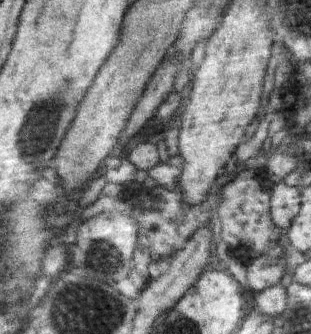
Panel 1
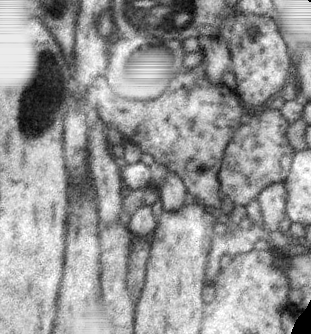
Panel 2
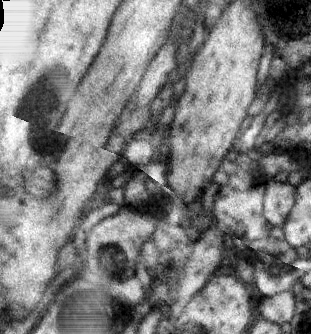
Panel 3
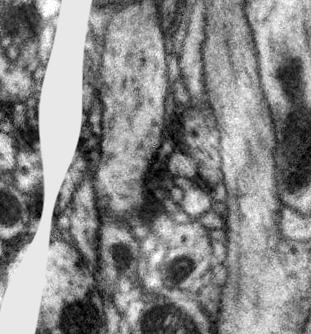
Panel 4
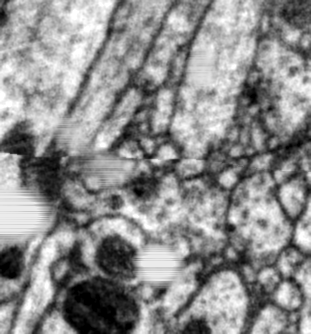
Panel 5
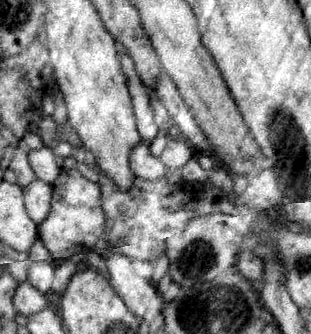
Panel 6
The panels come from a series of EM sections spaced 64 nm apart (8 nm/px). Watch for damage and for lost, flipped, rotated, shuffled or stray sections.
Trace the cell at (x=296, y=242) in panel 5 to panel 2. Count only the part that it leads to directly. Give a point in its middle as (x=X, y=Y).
(x=310, y=191)

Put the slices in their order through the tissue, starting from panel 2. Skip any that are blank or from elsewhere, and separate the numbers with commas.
2, 5, 6, 1, 3, 4

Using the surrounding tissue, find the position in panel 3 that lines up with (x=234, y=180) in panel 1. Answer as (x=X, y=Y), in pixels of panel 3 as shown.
(x=226, y=176)

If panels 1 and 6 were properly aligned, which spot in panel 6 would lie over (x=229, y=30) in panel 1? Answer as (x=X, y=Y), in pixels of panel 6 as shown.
(x=90, y=29)

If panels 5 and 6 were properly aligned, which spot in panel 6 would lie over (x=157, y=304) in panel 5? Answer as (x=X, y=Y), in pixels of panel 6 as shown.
(x=158, y=305)

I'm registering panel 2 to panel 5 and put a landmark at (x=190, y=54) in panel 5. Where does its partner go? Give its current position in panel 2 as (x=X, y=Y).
(x=146, y=290)

